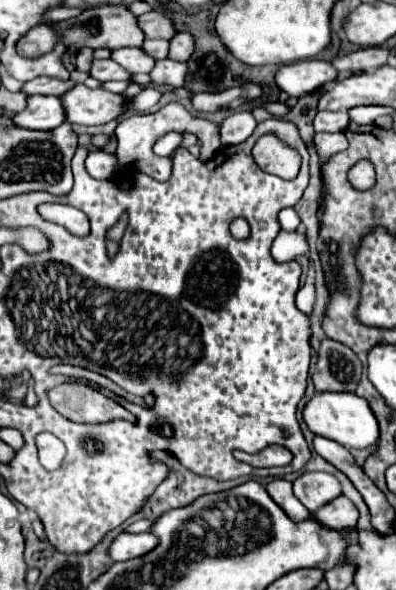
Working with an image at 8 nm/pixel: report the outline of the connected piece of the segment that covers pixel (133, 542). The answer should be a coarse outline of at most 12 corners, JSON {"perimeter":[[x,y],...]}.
{"perimeter":[[119,533],[109,547],[113,561],[145,555],[155,547],[151,533]]}

